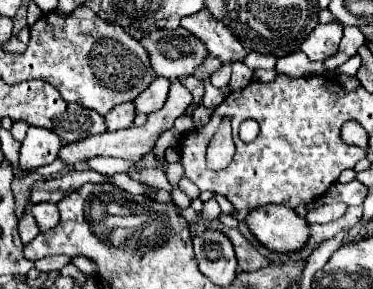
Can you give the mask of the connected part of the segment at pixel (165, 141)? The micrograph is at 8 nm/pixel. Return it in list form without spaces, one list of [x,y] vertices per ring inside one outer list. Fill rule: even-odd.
[[[174,129],[165,131],[155,144],[155,154],[159,162],[165,162],[164,154],[167,148],[177,148],[177,132]]]

